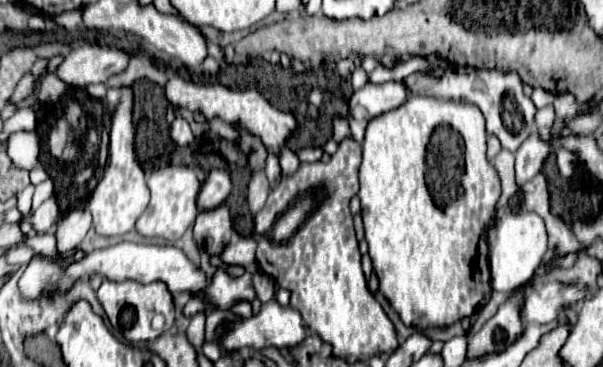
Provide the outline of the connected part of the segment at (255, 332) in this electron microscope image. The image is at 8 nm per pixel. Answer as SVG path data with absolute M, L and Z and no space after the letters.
M269 300L267 304L261 304L261 308L255 316L245 318L241 322L231 322L231 332L223 338L223 348L241 350L241 348L251 346L255 350L263 350L263 348L291 350L291 348L299 346L301 342L305 342L307 336L309 336L309 328L301 320L299 310L295 310L291 306L279 306L275 300Z

